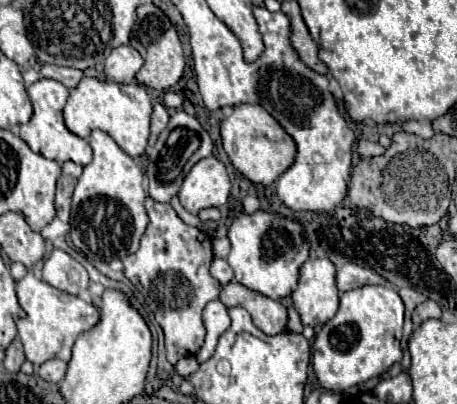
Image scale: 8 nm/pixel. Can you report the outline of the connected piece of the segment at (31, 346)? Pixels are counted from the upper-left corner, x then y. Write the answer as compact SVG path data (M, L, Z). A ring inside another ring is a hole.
M26 273L26 277L22 277L16 283L16 295L20 307L26 311L26 319L16 321L18 339L24 345L26 359L34 365L42 365L48 359L70 361L70 351L76 337L100 321L100 313L92 303L86 303L76 295L68 295L60 289L54 289L48 283L36 279L32 273Z

